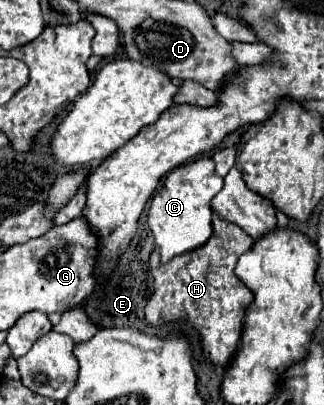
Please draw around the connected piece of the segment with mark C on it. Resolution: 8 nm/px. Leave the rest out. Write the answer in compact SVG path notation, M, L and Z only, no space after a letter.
M197 157L191 163L179 165L165 177L163 187L155 193L151 201L149 221L147 221L149 229L153 231L155 245L161 249L163 263L171 261L175 255L187 253L207 243L207 239L213 233L211 199L219 193L221 187L223 179L215 173L215 163L211 157Z

